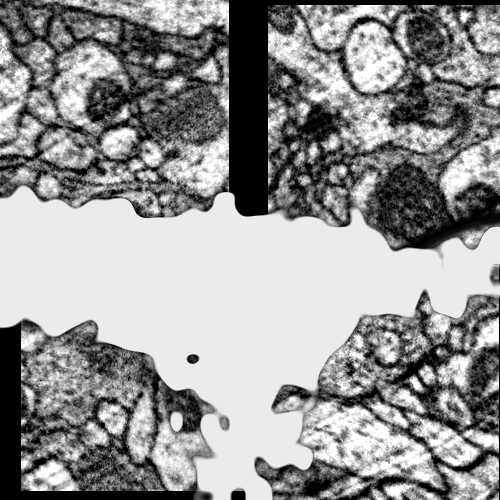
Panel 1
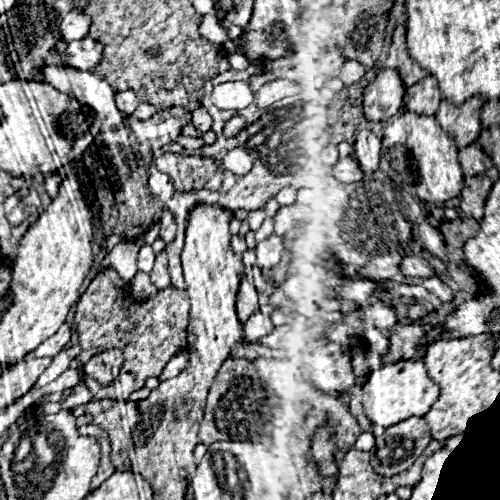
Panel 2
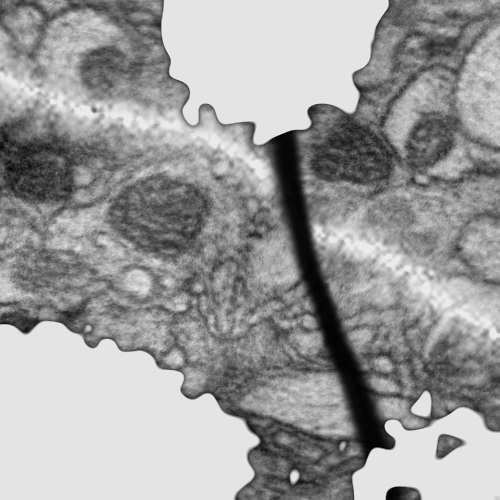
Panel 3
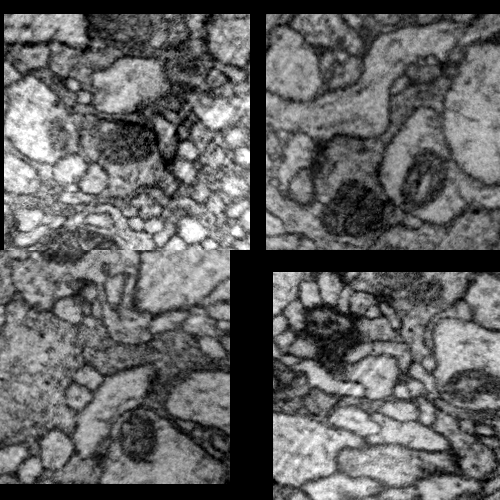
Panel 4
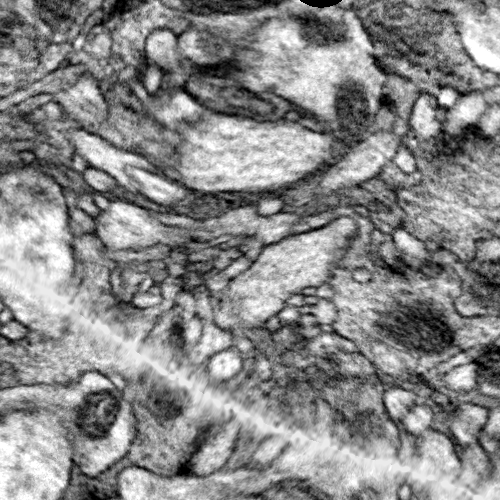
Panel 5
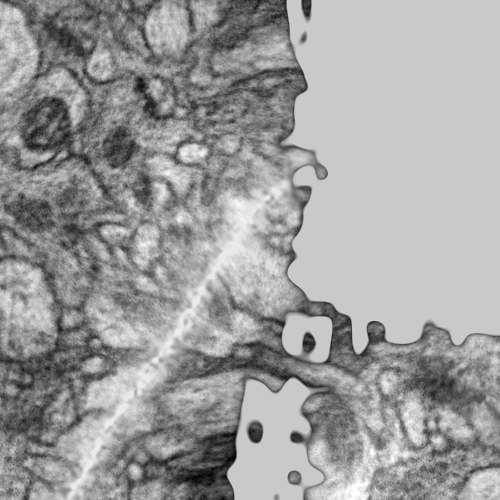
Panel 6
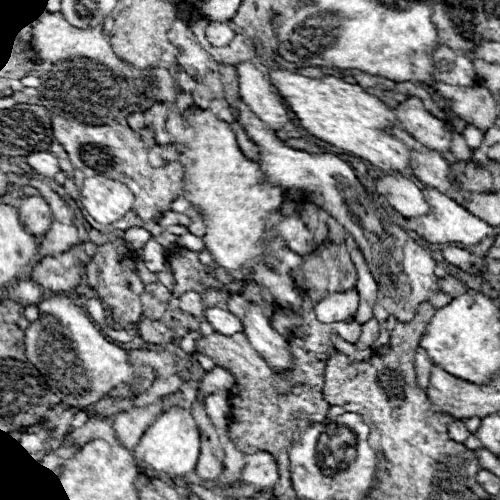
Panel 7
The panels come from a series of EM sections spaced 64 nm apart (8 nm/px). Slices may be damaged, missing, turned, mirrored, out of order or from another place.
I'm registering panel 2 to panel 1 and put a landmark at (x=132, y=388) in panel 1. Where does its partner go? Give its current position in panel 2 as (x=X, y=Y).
(x=107, y=78)

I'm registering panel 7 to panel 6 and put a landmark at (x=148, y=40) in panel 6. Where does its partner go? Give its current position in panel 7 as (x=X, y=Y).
(x=195, y=454)

